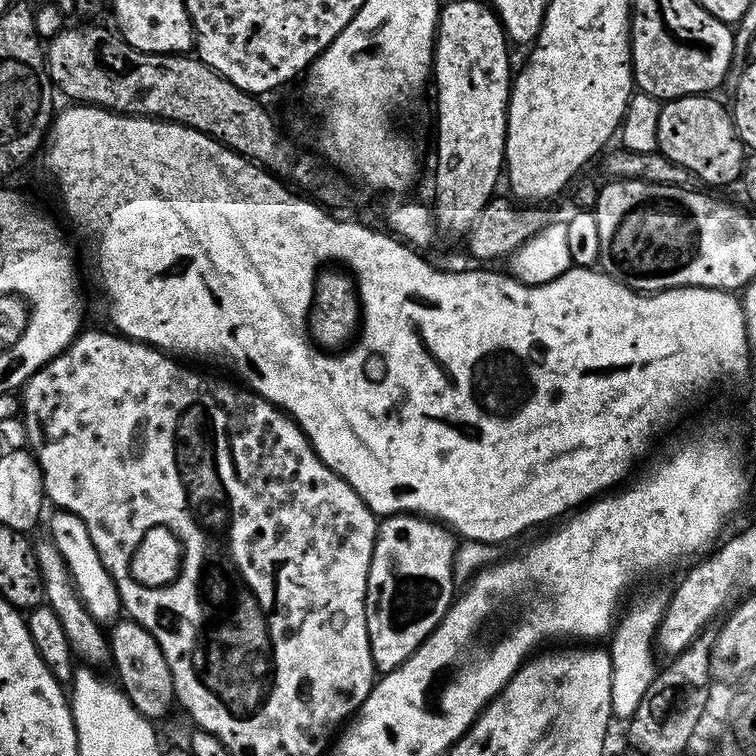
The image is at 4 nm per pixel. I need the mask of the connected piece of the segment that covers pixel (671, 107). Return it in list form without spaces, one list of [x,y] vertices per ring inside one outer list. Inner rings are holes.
[[[712,94],[699,96],[680,96],[677,100],[669,100],[661,107],[658,118],[658,150],[670,162],[690,170],[697,181],[708,184],[728,184],[731,180],[741,179],[746,163],[746,149],[740,143],[740,135],[736,133],[736,125],[732,123],[729,109],[716,101]]]

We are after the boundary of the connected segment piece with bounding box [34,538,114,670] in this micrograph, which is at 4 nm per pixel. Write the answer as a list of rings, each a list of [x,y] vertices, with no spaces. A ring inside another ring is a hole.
[[[50,538],[40,541],[37,539],[34,547],[38,570],[44,583],[44,599],[62,621],[62,630],[66,630],[66,638],[72,647],[73,657],[96,670],[103,669],[103,664],[111,665],[114,657],[109,637],[105,629],[104,632],[100,629],[103,628],[101,621],[92,617],[87,606],[80,601],[80,593],[76,591],[76,583],[72,581],[66,558],[62,558],[58,546]]]

